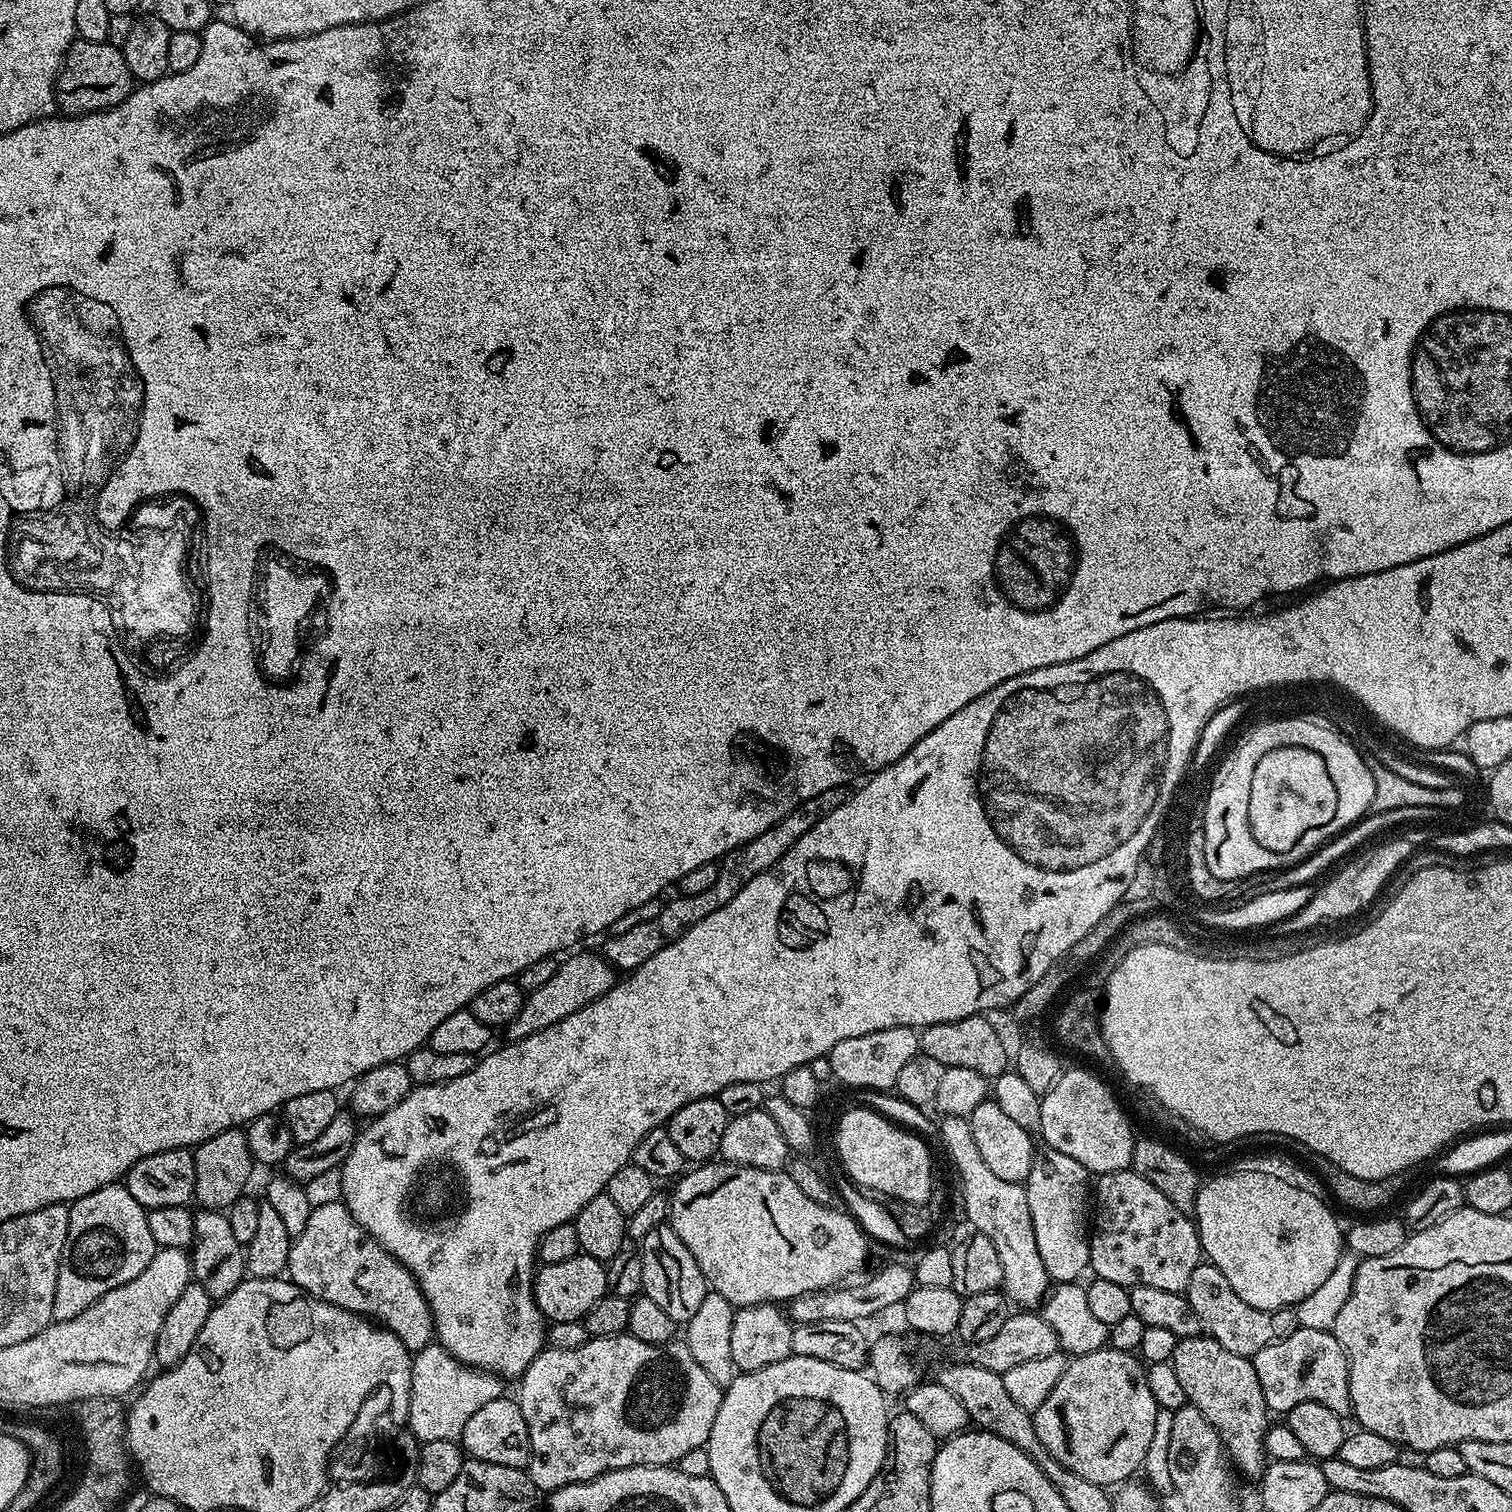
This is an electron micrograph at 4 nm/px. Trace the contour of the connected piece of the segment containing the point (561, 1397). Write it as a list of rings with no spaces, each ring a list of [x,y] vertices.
[[[627,1334],[618,1336],[594,1336],[585,1344],[570,1350],[558,1350],[551,1346],[545,1347],[536,1355],[534,1362],[519,1377],[520,1396],[518,1403],[522,1410],[522,1418],[526,1418],[526,1430],[530,1430],[530,1462],[527,1466],[527,1474],[532,1480],[533,1489],[547,1494],[558,1490],[562,1486],[570,1486],[578,1482],[586,1482],[606,1474],[610,1470],[629,1468],[630,1466],[650,1466],[651,1464],[675,1465],[687,1454],[689,1450],[703,1448],[710,1438],[710,1430],[714,1426],[714,1418],[718,1418],[718,1406],[722,1389],[716,1385],[714,1378],[694,1362],[694,1354],[690,1354],[687,1344],[683,1342],[669,1342],[666,1344],[651,1344],[650,1342],[638,1342],[638,1338]]]

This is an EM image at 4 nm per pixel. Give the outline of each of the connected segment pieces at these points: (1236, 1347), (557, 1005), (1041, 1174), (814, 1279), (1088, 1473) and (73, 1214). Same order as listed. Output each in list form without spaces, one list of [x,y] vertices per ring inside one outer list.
[[[1201,1262],[1194,1274],[1190,1274],[1186,1295],[1190,1306],[1194,1306],[1194,1314],[1200,1321],[1201,1329],[1222,1346],[1226,1346],[1230,1354],[1254,1357],[1258,1350],[1290,1338],[1290,1334],[1294,1334],[1298,1327],[1292,1308],[1279,1308],[1277,1312],[1267,1312],[1258,1310],[1258,1306],[1250,1306],[1250,1302],[1234,1294],[1230,1282],[1226,1282],[1226,1274],[1222,1274],[1222,1270],[1207,1262]]]
[[[576,950],[565,955],[563,957],[565,960],[561,959],[557,963],[554,978],[548,979],[543,984],[542,990],[534,990],[525,995],[522,1010],[518,1010],[516,1017],[506,1025],[509,1041],[521,1040],[530,1034],[538,1034],[538,1030],[546,1030],[550,1026],[554,1026],[554,1022],[562,1022],[562,1018],[570,1018],[570,1014],[582,1010],[582,1006],[602,998],[616,985],[617,969],[613,968],[603,955],[596,953],[595,956],[592,952],[580,951]]]
[[[1045,1147],[1037,1151],[1024,1185],[1031,1221],[1034,1223],[1035,1242],[1049,1279],[1055,1283],[1075,1283],[1090,1266],[1091,1235],[1086,1222],[1086,1204],[1090,1202],[1090,1173],[1069,1155]]]
[[[701,1163],[693,1167],[696,1168],[693,1172],[685,1171],[675,1181],[676,1189],[670,1192],[667,1219],[674,1234],[682,1238],[686,1250],[694,1254],[694,1262],[698,1262],[698,1270],[702,1270],[711,1291],[722,1294],[726,1302],[742,1309],[755,1304],[787,1302],[798,1294],[835,1288],[861,1271],[859,1268],[868,1256],[870,1240],[847,1211],[806,1198],[787,1171],[771,1172],[741,1164],[716,1163]]]
[[[1105,1346],[1094,1350],[1094,1354],[1071,1357],[1065,1363],[1064,1373],[1054,1382],[1042,1406],[1032,1413],[1032,1421],[1038,1438],[1042,1438],[1042,1446],[1046,1446],[1066,1470],[1074,1470],[1074,1474],[1086,1478],[1086,1482],[1119,1486],[1131,1481],[1135,1477],[1132,1475],[1143,1466],[1156,1436],[1156,1414],[1158,1407],[1148,1385],[1145,1365],[1131,1352]]]
[[[123,1183],[107,1184],[102,1190],[94,1190],[94,1194],[72,1201],[68,1213],[70,1230],[66,1230],[66,1246],[62,1246],[58,1266],[53,1321],[82,1314],[102,1294],[138,1278],[158,1251],[154,1234],[150,1234],[148,1212],[134,1202],[134,1194]]]

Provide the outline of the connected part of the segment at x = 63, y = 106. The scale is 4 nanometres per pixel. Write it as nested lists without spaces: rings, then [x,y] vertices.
[[[77,38],[69,46],[64,61],[60,63],[60,73],[56,75],[56,107],[64,116],[85,116],[91,112],[101,112],[104,108],[122,103],[133,87],[130,66],[126,66],[126,58],[121,49],[107,42],[86,42]]]

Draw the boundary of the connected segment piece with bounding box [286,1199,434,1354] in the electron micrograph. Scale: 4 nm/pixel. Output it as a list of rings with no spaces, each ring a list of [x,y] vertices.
[[[339,1199],[332,1200],[329,1204],[317,1203],[313,1207],[302,1234],[295,1236],[292,1241],[286,1276],[308,1296],[338,1306],[347,1312],[354,1312],[387,1328],[402,1342],[402,1346],[406,1346],[413,1354],[421,1352],[426,1345],[433,1343],[432,1311],[422,1294],[420,1284],[414,1279],[412,1272],[402,1266],[402,1262],[395,1260],[352,1217],[348,1207]]]

